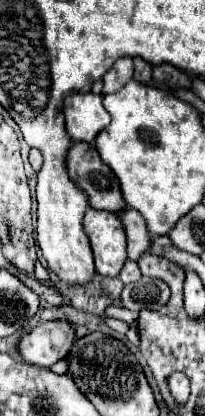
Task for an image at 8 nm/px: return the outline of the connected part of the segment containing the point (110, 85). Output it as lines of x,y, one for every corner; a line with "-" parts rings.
129,57
119,58
103,75
103,95
121,89
127,81
133,79
133,60

